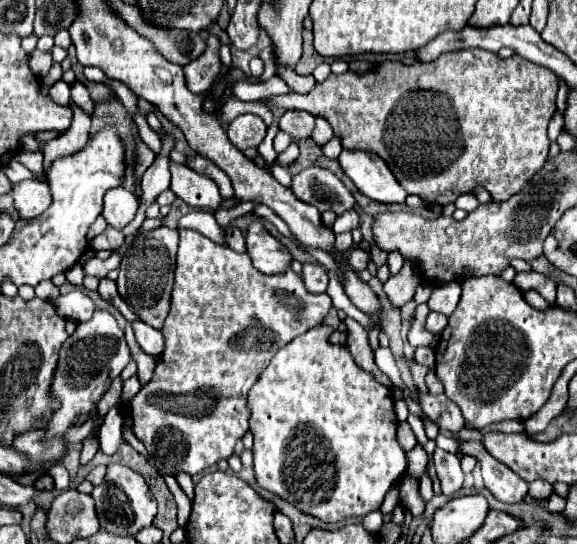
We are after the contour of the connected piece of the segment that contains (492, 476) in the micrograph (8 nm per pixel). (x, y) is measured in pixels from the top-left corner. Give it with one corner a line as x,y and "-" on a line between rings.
461,441
459,451
463,455
473,455
477,461
481,461
485,487
493,493
493,497
497,501
519,503
519,501
525,499
525,495
527,495
527,483
523,479
519,479
519,475
515,475
507,465
503,465
501,461
497,461
495,457
491,457
487,453
487,449
483,447
483,443

